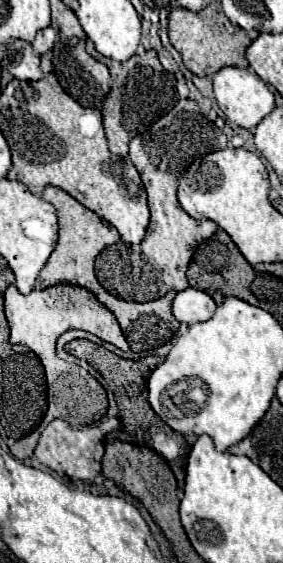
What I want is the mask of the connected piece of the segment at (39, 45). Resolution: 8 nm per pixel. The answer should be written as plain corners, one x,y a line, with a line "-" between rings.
43,28
43,30
39,30
39,34
37,34
37,38
33,40
33,50
35,50
35,54
45,54
47,50
51,50
53,48
53,44
55,44
55,30
53,28

